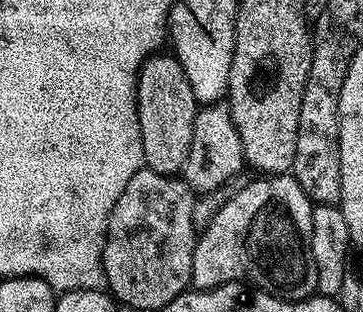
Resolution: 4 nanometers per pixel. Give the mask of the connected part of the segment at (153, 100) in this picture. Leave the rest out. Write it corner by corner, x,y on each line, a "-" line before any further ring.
153,54
144,61
140,68
140,74
136,77
136,105
138,106
138,126
142,130
142,154
144,155
144,164
149,168
158,170
160,174
167,176
177,175
183,169
186,158
190,154
190,142
194,139
194,118
198,111
198,101
194,98
194,90
190,90
190,82
186,78
186,74
182,70
182,66
175,58
175,55

